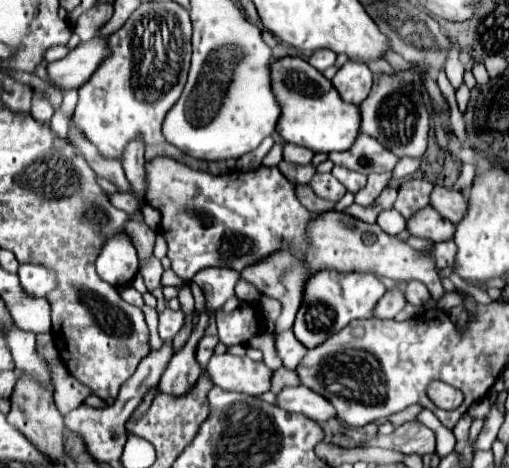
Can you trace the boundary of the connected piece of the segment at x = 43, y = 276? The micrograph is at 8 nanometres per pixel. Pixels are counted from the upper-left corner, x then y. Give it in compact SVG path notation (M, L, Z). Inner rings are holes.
M24 264L20 266L18 276L20 276L22 288L34 296L46 296L56 286L56 276L44 266Z

